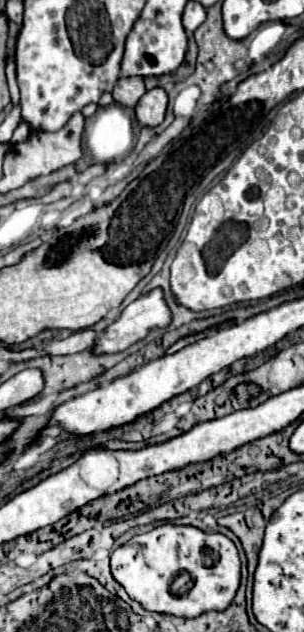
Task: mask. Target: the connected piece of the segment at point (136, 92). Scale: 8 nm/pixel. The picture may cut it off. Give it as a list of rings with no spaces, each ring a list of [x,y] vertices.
[[[121,76],[117,80],[117,86],[113,88],[115,102],[123,106],[135,106],[143,94],[145,94],[145,80],[137,76],[129,76],[129,78]]]

